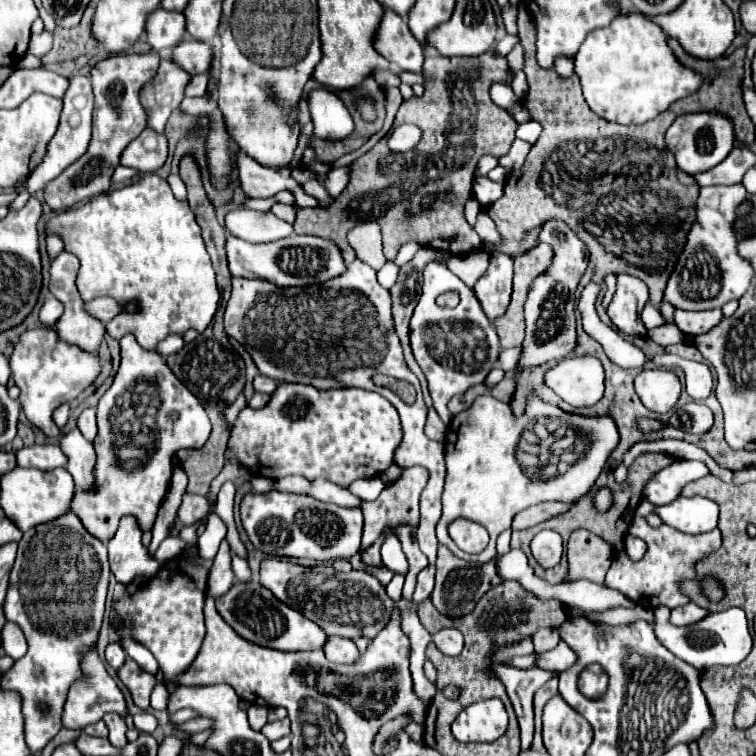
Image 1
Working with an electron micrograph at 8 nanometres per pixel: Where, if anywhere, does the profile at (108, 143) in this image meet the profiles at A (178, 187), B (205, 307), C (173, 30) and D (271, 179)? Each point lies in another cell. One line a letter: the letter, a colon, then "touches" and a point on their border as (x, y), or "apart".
A: apart
B: touches (85, 199)
C: touches (155, 51)
D: apart

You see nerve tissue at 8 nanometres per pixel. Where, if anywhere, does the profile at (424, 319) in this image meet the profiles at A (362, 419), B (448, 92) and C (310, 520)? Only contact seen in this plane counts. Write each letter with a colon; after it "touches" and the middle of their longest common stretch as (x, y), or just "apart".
A: apart
B: touches (445, 250)
C: apart

